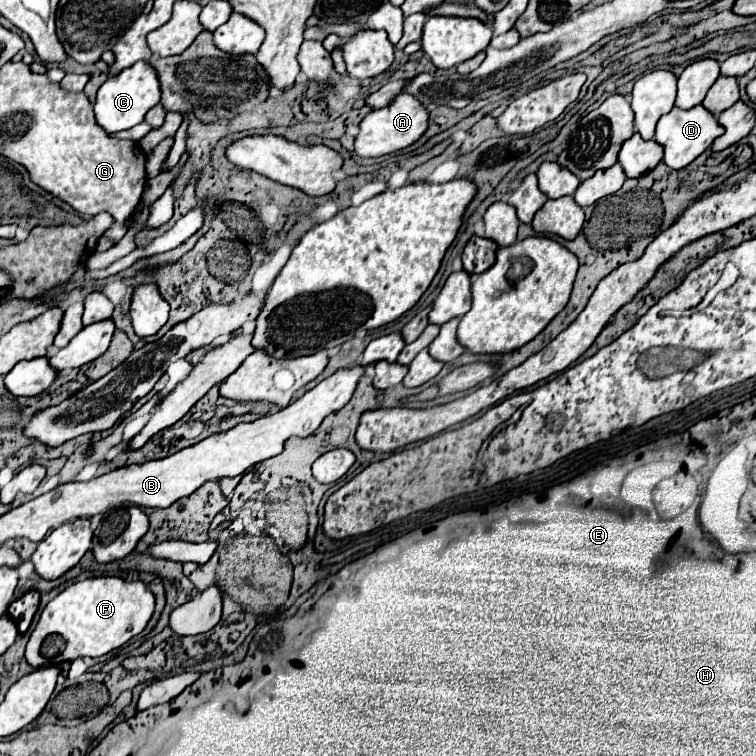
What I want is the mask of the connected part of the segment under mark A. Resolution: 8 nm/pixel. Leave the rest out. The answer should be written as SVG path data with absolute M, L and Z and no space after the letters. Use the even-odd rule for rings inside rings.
M400 93L394 101L382 109L370 111L358 125L358 135L354 139L354 151L360 157L380 157L398 149L412 145L428 127L428 111L412 95Z

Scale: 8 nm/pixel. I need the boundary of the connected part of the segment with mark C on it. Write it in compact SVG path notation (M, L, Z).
M138 61L132 67L126 67L118 75L112 75L106 79L106 83L98 89L94 113L100 127L104 127L106 133L116 133L122 129L130 129L144 121L144 115L160 103L160 79L158 71L150 65L150 61Z

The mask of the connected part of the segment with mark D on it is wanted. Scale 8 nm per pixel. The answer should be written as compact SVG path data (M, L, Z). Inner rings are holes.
M696 105L692 109L674 107L672 111L660 117L654 139L664 145L664 163L672 169L682 169L688 163L692 163L700 153L704 153L714 143L714 139L722 135L722 131L724 127L718 123L718 117L704 105Z

